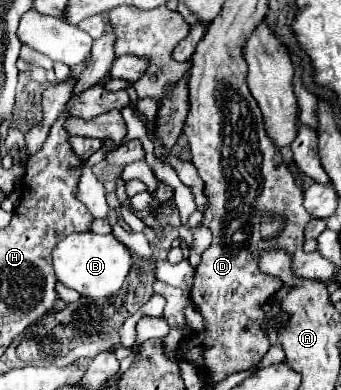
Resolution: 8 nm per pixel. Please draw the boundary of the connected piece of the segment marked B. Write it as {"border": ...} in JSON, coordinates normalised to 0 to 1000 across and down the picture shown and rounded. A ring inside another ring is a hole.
{"border":[[[240,595],[240,600],[205,600],[194,605],[152,646],[152,672],[170,718],[235,749],[258,764],[328,764],[358,738],[381,687],[387,687],[387,651],[381,641],[340,615],[334,600],[276,600],[276,595]]]}

